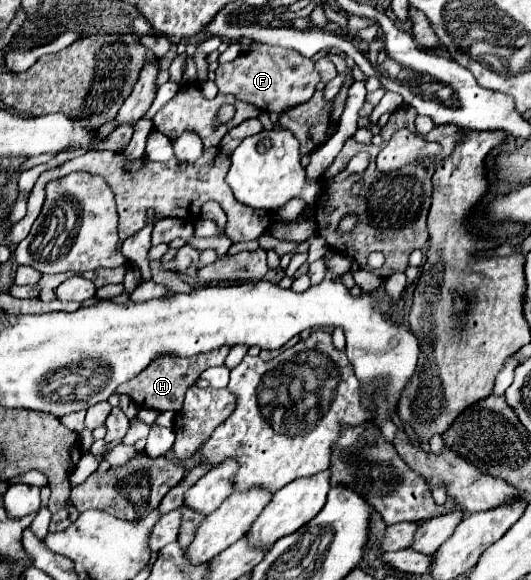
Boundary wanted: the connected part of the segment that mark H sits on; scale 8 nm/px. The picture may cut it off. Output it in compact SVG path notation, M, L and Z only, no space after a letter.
M218 347L216 351L198 355L198 357L188 357L188 359L180 359L180 357L160 357L156 359L148 369L144 369L138 377L134 377L132 381L124 383L118 391L126 393L138 407L152 407L158 411L180 411L182 409L182 401L184 401L184 393L186 389L200 377L200 373L212 365L222 365L226 355L228 355L228 347Z

